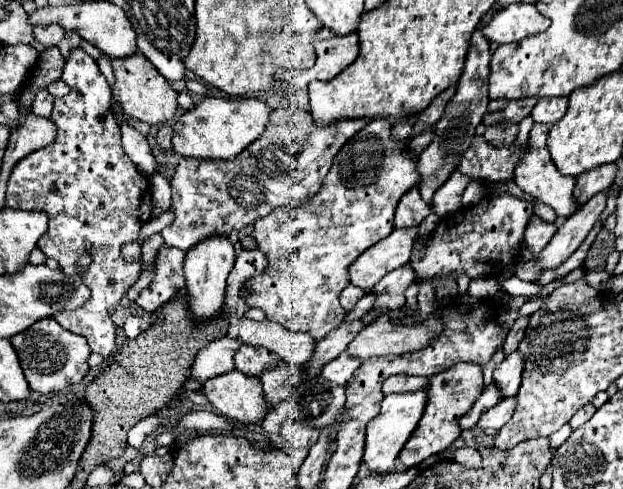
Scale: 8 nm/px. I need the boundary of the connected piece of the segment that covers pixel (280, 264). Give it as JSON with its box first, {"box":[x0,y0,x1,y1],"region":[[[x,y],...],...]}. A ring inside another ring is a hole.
{"box":[244,120,418,342],"region":[[[372,120],[362,128],[334,158],[334,164],[322,184],[322,190],[308,202],[296,208],[278,208],[268,216],[256,220],[254,238],[258,248],[266,254],[266,270],[250,278],[244,286],[250,288],[246,298],[248,306],[258,306],[266,312],[268,320],[274,320],[288,330],[308,332],[316,342],[320,342],[334,326],[340,326],[346,310],[340,306],[338,296],[350,284],[348,268],[350,264],[370,246],[390,236],[394,230],[392,218],[398,200],[406,190],[418,184],[416,158],[406,150],[404,144],[394,142],[390,136],[388,120]]]}

